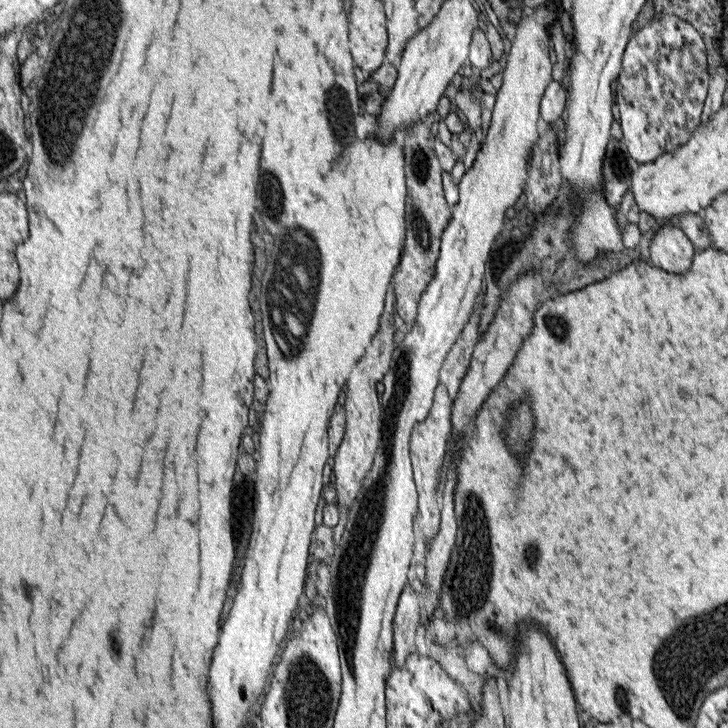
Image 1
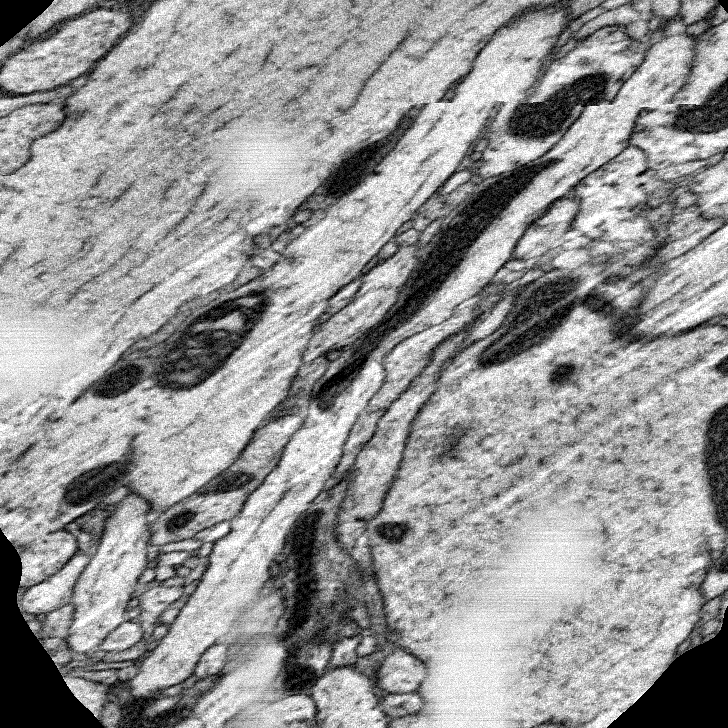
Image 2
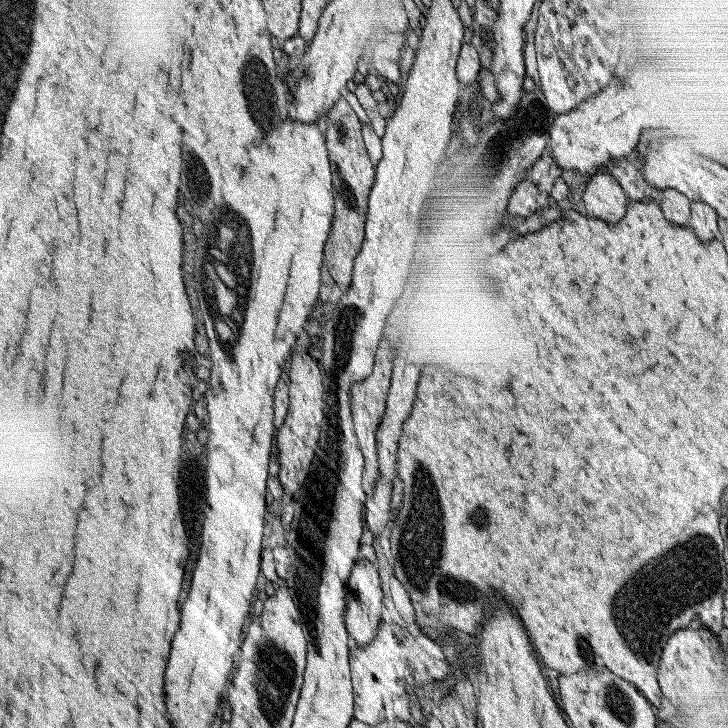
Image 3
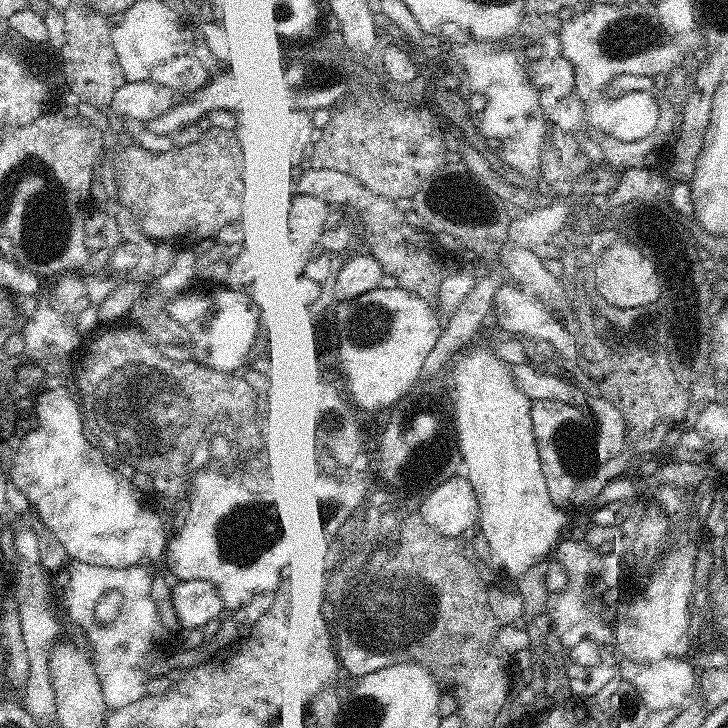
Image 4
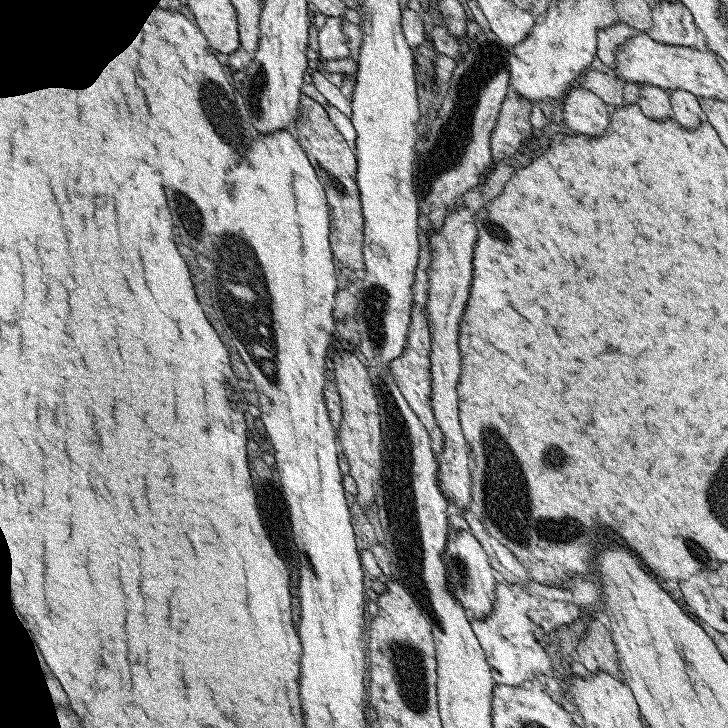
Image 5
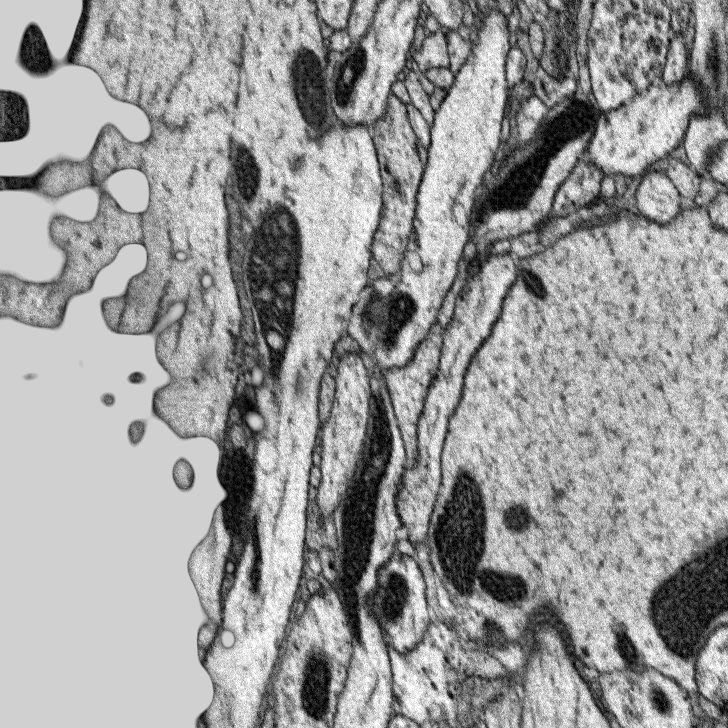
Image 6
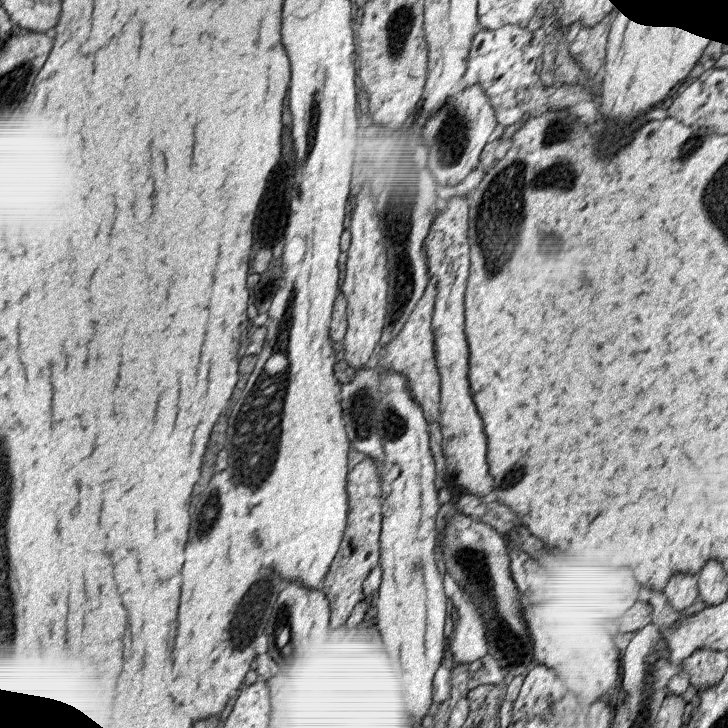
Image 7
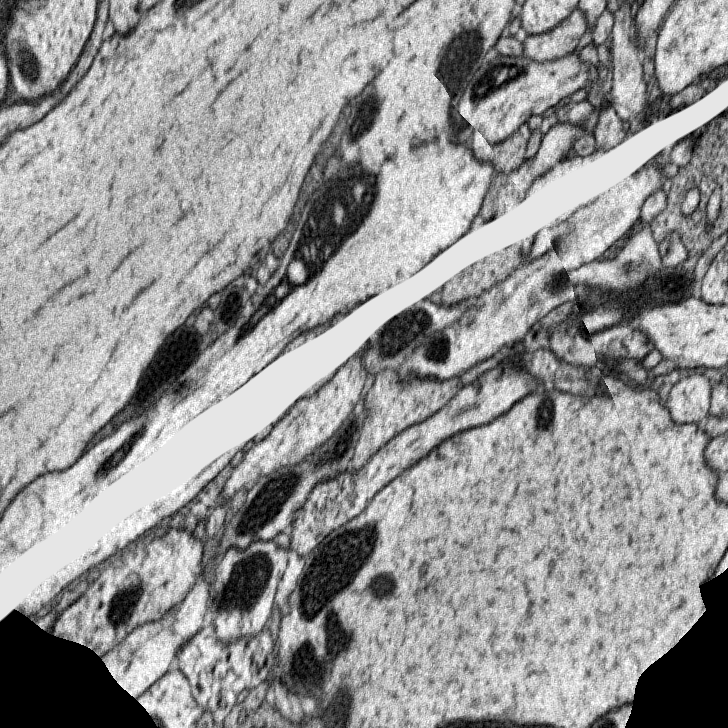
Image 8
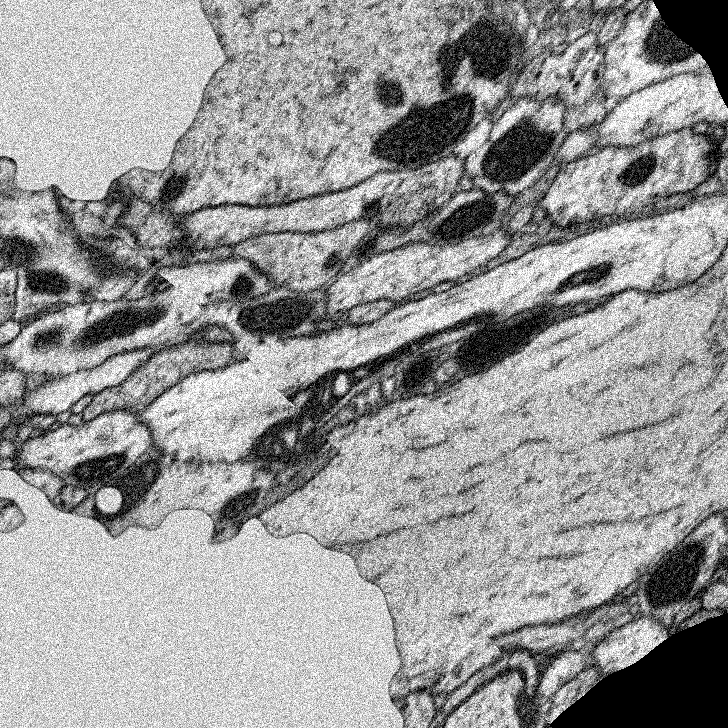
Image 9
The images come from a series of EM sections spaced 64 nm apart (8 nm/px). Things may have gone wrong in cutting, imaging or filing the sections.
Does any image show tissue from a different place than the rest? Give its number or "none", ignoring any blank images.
4

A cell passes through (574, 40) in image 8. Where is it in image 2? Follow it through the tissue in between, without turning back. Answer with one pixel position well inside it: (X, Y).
(47, 596)

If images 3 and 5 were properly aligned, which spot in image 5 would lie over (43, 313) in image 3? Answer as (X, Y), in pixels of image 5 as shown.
(75, 383)

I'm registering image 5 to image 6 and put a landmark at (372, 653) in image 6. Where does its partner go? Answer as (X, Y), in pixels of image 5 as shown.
(460, 637)

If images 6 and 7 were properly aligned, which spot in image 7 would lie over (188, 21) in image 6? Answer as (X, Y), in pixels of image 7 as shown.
(110, 655)

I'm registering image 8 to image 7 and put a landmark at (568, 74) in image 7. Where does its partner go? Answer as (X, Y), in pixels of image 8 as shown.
(267, 706)

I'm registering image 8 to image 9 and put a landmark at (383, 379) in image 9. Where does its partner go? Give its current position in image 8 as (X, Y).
(259, 296)

